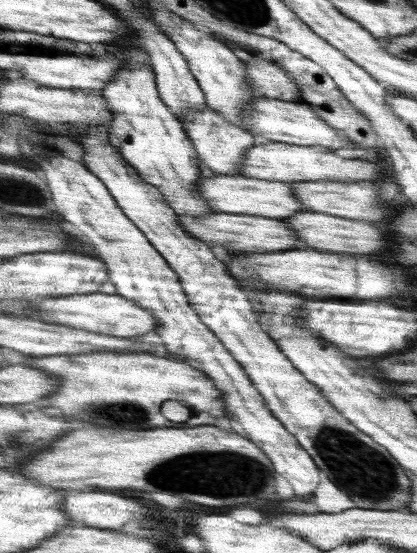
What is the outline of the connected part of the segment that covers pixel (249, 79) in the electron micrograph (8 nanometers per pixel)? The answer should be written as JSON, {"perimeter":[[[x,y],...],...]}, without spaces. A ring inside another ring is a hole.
{"perimeter":[[[264,58],[246,63],[246,82],[262,97],[286,102],[301,101],[301,91],[292,79],[286,77],[286,71]]]}

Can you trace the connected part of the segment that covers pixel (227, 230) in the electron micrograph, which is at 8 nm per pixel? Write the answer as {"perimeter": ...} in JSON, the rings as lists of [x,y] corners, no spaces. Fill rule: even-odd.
{"perimeter":[[[212,214],[204,220],[190,220],[182,218],[180,225],[194,234],[194,237],[208,242],[210,246],[226,246],[226,248],[236,248],[236,250],[248,250],[248,252],[278,252],[278,250],[290,250],[300,244],[294,229],[282,220],[266,218],[263,216],[244,216],[244,214]]]}

